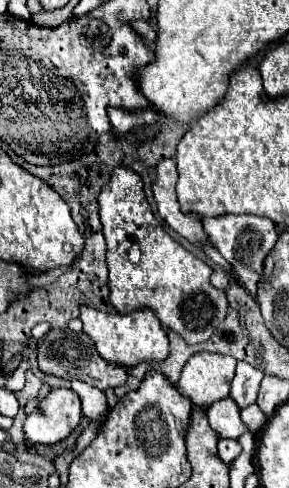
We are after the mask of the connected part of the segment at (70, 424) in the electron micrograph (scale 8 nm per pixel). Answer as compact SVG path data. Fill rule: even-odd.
M52 389L40 409L26 417L24 437L30 445L54 445L66 439L80 423L80 399L72 389Z

